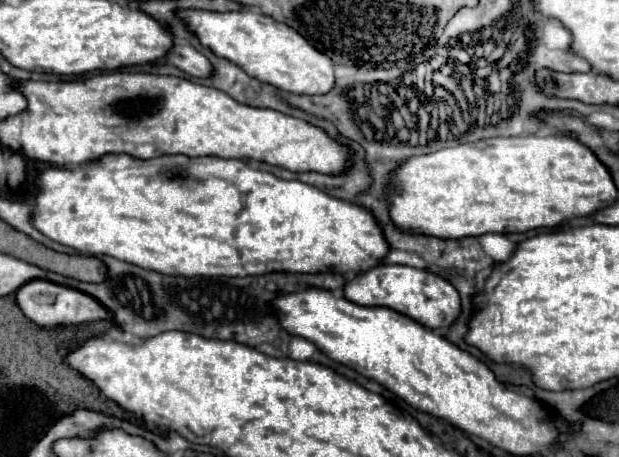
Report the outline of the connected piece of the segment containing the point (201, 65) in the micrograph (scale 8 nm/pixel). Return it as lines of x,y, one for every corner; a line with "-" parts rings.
176,44
168,54
168,62
172,66
180,68
182,72
196,76
196,78
210,78
214,74
210,60
192,46
178,46

